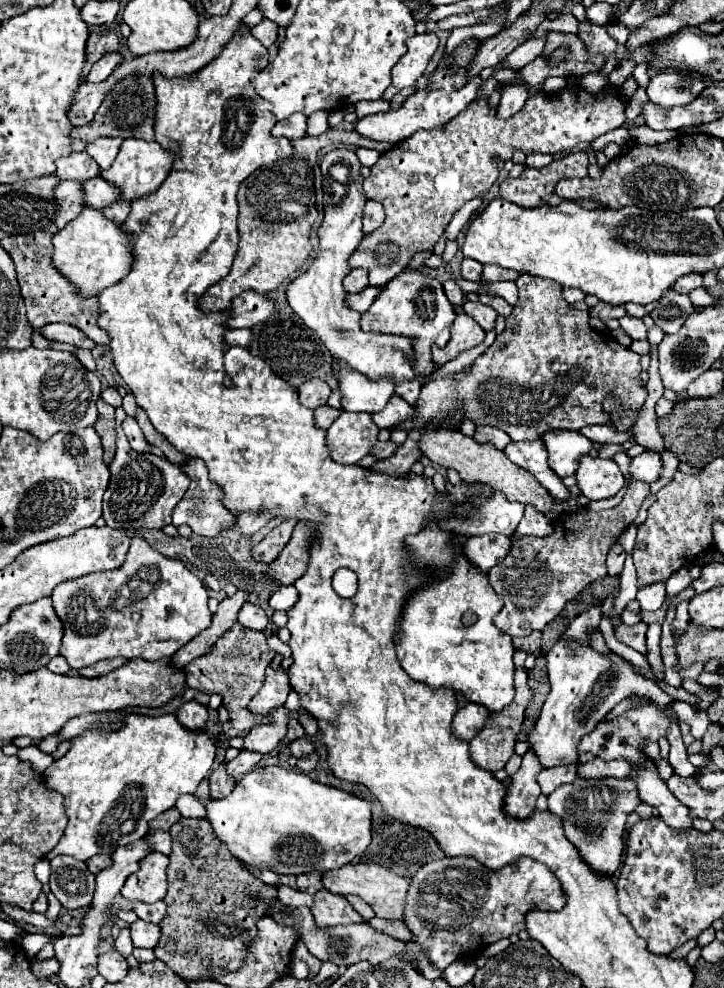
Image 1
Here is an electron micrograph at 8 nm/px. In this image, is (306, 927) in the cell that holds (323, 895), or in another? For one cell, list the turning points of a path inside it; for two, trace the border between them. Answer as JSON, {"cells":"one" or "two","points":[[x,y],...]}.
{"cells":"two","points":[[310,909],[312,911],[316,924],[324,928],[353,924],[363,921]]}

